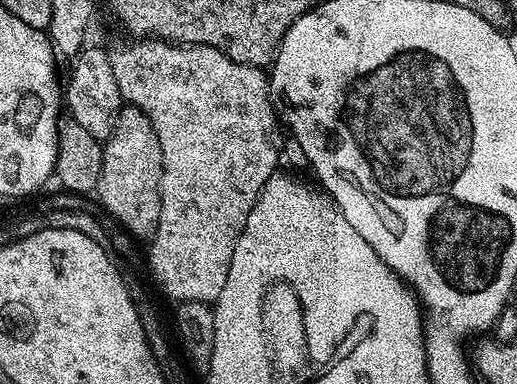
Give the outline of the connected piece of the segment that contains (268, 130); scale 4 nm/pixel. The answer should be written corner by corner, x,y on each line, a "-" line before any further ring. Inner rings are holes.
137,40
134,46
125,46
111,58
115,81
122,99
128,105
137,106
149,117
155,128
155,136
159,136
159,148
163,152
163,176
161,177
161,211
159,212
159,228
151,240
153,246
149,250
149,266
157,277
157,282
170,294
182,302
216,303
219,292
223,292
223,284
227,284
227,272
231,268
231,256
235,252
235,244
247,224
247,216
251,216
251,208
255,204
258,192
265,187
267,180
278,173
277,166
277,126
279,118
275,113
275,103
269,93
269,74
262,67
239,64
231,60
223,52
210,46
187,46
174,44
164,40

